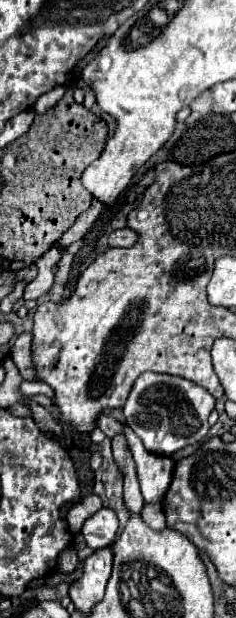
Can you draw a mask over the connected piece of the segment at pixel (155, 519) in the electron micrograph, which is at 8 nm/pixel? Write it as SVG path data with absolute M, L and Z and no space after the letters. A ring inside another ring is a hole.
M145 503L141 515L143 515L145 523L147 523L151 529L155 529L155 531L161 531L161 529L167 527L167 525L165 525L165 515L163 515L161 503Z

